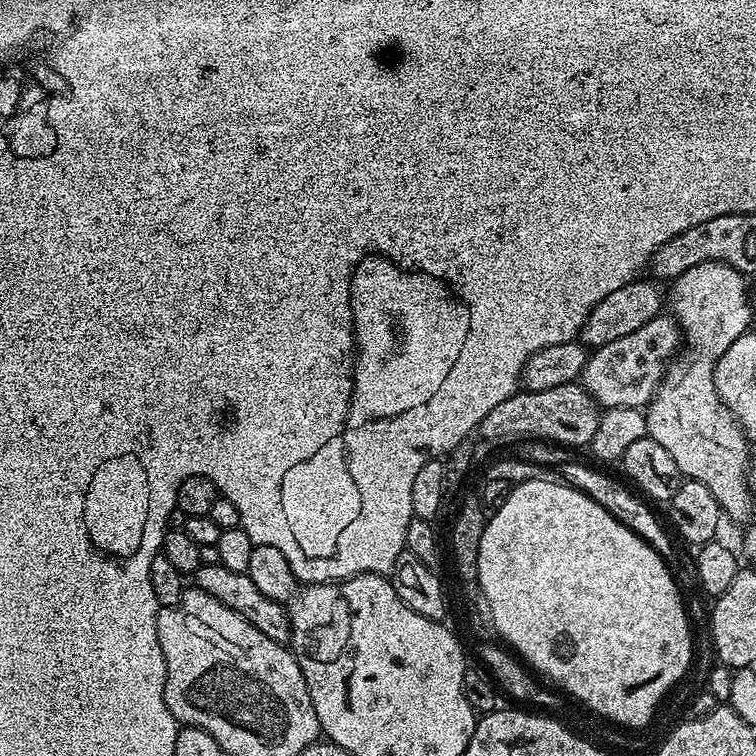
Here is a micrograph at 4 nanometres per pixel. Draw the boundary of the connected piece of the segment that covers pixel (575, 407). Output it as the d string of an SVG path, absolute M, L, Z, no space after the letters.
M580 382L566 386L554 386L554 390L530 392L518 390L506 402L501 402L482 418L479 435L488 440L500 440L503 436L531 438L561 445L568 450L591 445L598 430L602 408Z

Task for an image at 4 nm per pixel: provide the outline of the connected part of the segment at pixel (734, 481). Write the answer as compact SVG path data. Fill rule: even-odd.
M702 262L702 266L690 266L690 270L686 270L682 273L682 275L671 281L670 288L672 288L672 309L670 309L670 315L672 319L680 325L682 344L686 349L686 352L688 348L688 356L681 355L669 364L668 373L666 373L663 380L660 381L658 390L653 394L652 400L649 402L646 409L646 415L648 418L648 435L651 436L654 442L658 442L658 446L666 446L666 450L670 454L670 458L674 458L674 463L678 465L681 477L702 482L702 486L706 486L706 490L710 490L710 494L714 494L714 498L718 498L721 513L723 513L727 519L729 516L730 519L741 520L741 522L747 521L749 517L753 515L752 500L754 500L754 493L752 493L748 488L748 466L750 463L748 447L750 447L750 441L748 437L745 436L740 423L732 417L732 411L730 411L730 409L722 402L722 398L714 386L714 374L712 371L716 368L716 363L718 362L720 355L725 352L728 347L731 346L737 338L739 338L739 336L743 336L745 332L749 331L751 324L748 323L752 320L752 308L748 305L748 288L744 285L744 280L745 277L741 274L741 272L734 270L730 266L726 266L722 262Z

